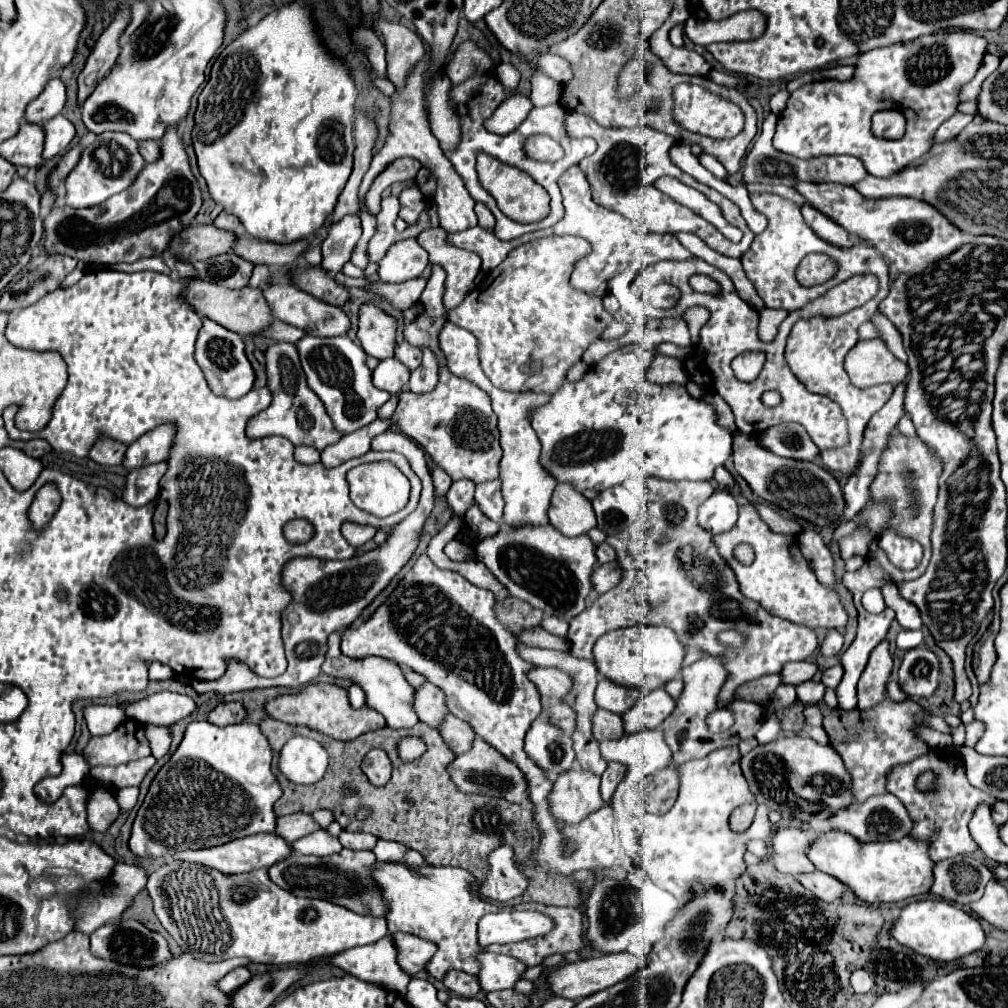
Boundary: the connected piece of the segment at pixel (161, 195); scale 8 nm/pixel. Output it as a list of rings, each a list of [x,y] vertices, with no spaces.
[[[168,127],[166,135],[162,135],[160,143],[160,157],[154,163],[146,163],[142,171],[136,175],[132,185],[124,189],[118,195],[112,195],[104,203],[88,209],[70,209],[70,207],[52,207],[52,211],[44,217],[44,249],[48,255],[68,255],[86,263],[134,263],[142,257],[158,257],[162,255],[172,237],[178,235],[182,229],[190,225],[190,221],[196,217],[196,213],[202,207],[202,191],[192,175],[188,155],[182,143],[182,137],[178,135],[178,127]]]

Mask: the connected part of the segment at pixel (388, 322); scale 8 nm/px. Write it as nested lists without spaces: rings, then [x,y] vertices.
[[[362,303],[358,339],[366,355],[372,355],[380,361],[386,357],[392,357],[396,347],[396,329],[398,329],[398,323],[394,317],[384,313],[374,303]]]

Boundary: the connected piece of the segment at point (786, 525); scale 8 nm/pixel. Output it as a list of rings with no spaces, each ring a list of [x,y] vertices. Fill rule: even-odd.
[[[756,505],[758,513],[762,515],[762,519],[770,525],[770,529],[774,533],[790,533],[790,535],[798,535],[802,531],[802,527],[794,521],[794,519],[786,519],[782,515],[778,515],[772,507],[768,505]]]

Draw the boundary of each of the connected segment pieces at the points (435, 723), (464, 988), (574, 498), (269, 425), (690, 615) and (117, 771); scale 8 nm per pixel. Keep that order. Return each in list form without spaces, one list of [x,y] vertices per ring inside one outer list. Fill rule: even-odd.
[[[426,683],[424,687],[420,687],[416,691],[418,691],[418,703],[414,709],[418,711],[420,721],[432,729],[438,729],[442,725],[444,717],[448,715],[444,693],[438,691],[438,687],[434,687],[432,683]]]
[[[450,971],[444,975],[446,979],[442,979],[444,987],[456,995],[462,997],[476,997],[476,993],[480,991],[480,983],[478,979],[474,979],[472,975],[466,975],[462,971]]]
[[[558,483],[548,509],[550,523],[564,535],[576,537],[596,527],[592,503],[570,483]]]
[[[284,341],[272,343],[264,351],[264,357],[266,357],[268,389],[272,391],[272,405],[248,423],[248,435],[254,439],[268,435],[282,435],[290,439],[294,445],[312,445],[318,451],[336,443],[342,437],[342,433],[334,427],[318,395],[314,395],[314,391],[308,387],[296,345]]]
[[[648,479],[646,485],[650,493],[646,513],[626,531],[606,537],[624,571],[622,581],[570,621],[570,653],[578,659],[594,661],[592,647],[606,631],[630,625],[664,625],[674,629],[686,647],[700,647],[704,653],[716,655],[716,627],[740,627],[746,641],[740,649],[726,651],[730,675],[718,697],[720,706],[734,697],[738,685],[782,671],[788,661],[808,659],[820,645],[816,631],[770,615],[762,605],[746,599],[740,593],[734,571],[712,543],[712,533],[698,525],[698,505],[710,497],[714,487],[706,481],[670,483],[664,479]],[[662,535],[670,537],[664,545],[658,543]]]
[[[150,755],[150,757],[140,759],[140,761],[118,765],[118,767],[94,767],[89,773],[92,778],[100,783],[106,783],[106,785],[122,789],[122,787],[140,785],[154,763],[156,763],[156,759]]]

